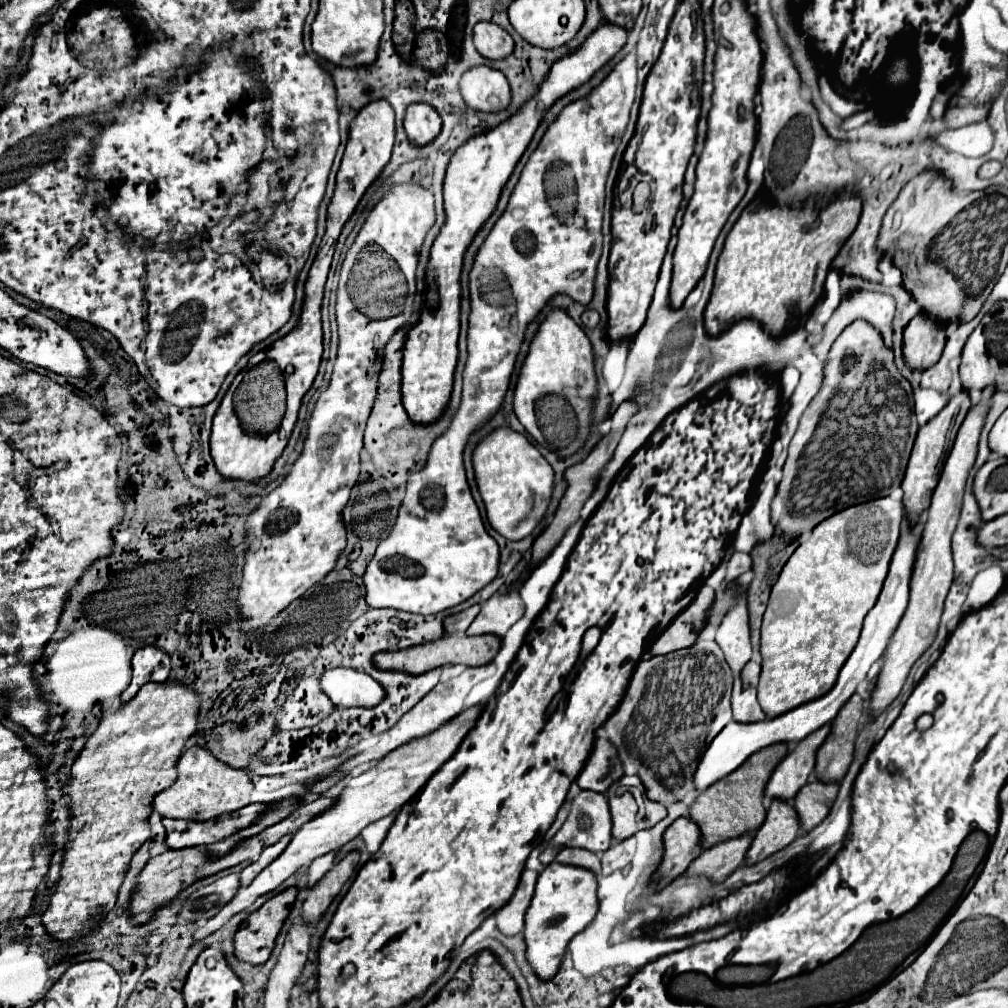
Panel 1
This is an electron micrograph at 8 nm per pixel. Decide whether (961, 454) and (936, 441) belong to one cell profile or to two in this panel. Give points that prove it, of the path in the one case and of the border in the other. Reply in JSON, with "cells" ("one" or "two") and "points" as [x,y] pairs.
{"cells":"two","points":[[925,513],[927,508],[930,506],[934,489],[936,488],[938,481],[940,480],[941,468],[946,458],[946,453],[948,453],[948,451]]}

